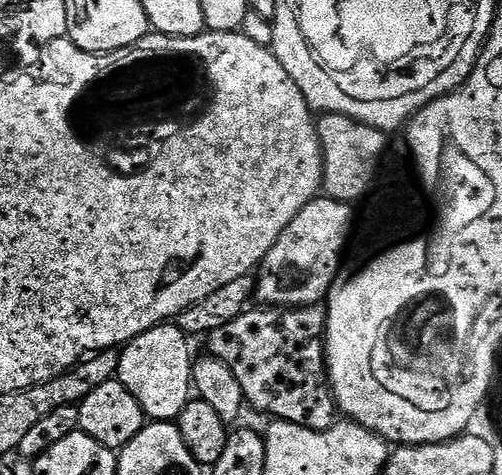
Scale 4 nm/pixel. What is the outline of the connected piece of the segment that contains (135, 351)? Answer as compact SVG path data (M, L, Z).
M161 324L152 326L142 336L130 340L120 350L120 363L116 378L138 400L149 419L158 422L176 422L182 408L194 394L192 368L194 353L188 347L189 335L182 333L179 325Z

